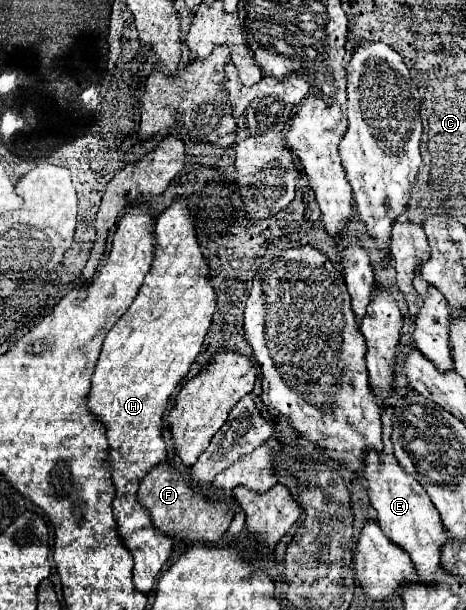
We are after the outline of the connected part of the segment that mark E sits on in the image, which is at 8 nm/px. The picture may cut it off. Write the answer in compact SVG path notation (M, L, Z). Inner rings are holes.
M366 450L364 458L364 484L370 494L370 504L378 512L378 524L382 524L382 530L390 534L392 540L396 540L396 544L410 554L420 580L430 580L430 576L440 566L438 548L442 546L442 540L448 536L438 516L438 510L426 496L422 484L418 484L418 480L414 480L414 476L410 476L398 464L398 460L394 460L394 454Z

